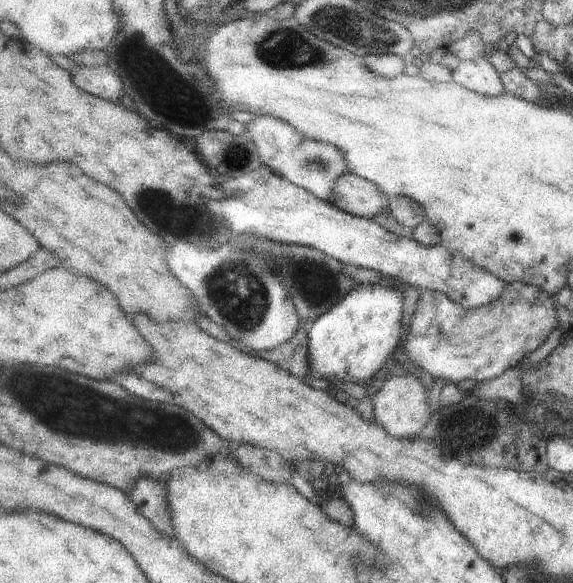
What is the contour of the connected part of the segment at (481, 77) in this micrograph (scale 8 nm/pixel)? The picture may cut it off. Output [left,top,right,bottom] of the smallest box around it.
[454,57,505,96]

